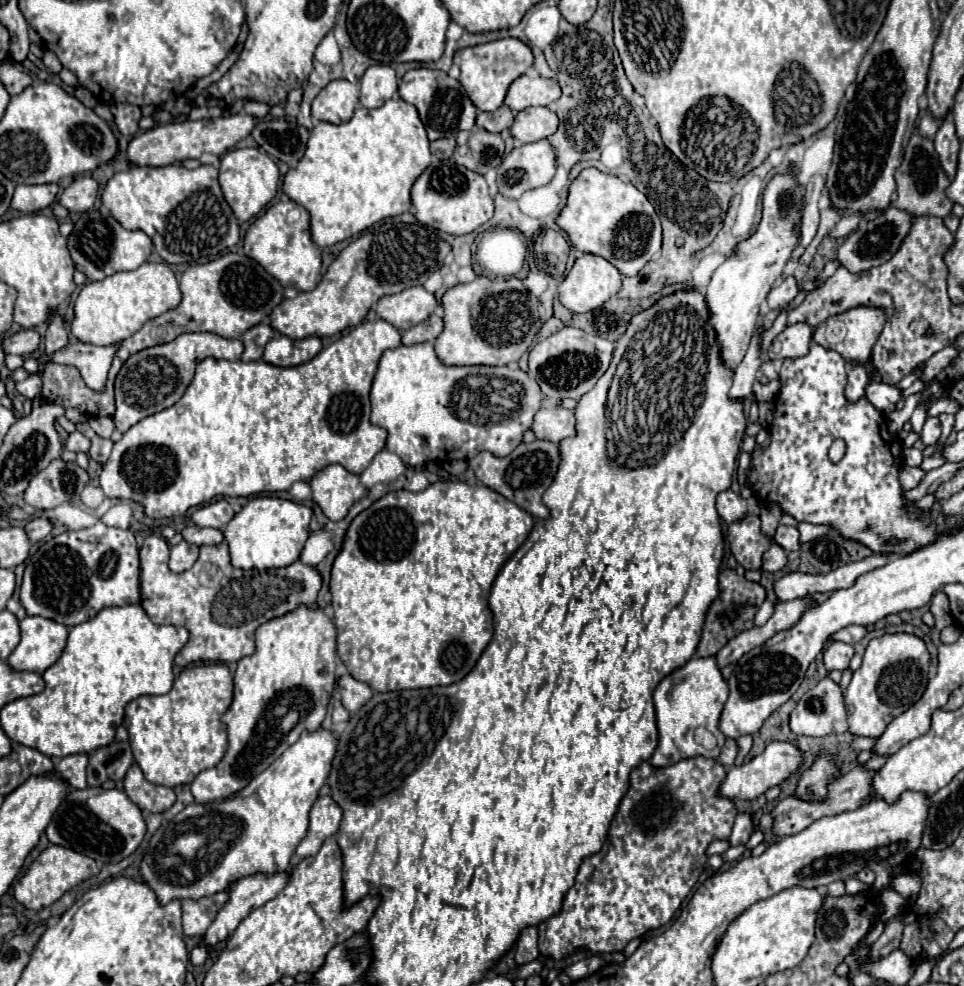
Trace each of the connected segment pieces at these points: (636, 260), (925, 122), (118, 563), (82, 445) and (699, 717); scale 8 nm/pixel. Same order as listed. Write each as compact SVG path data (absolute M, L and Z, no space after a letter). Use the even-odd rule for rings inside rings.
M592 167L584 169L572 181L568 203L556 223L568 233L578 251L604 257L626 277L638 275L640 269L660 253L662 245L662 225L650 201L632 183Z
M929 113L923 115L917 132L924 137L934 139L934 136L944 119L934 119Z
M98 521L88 529L52 537L26 561L20 601L28 615L40 615L66 627L86 623L106 607L140 603L140 559L134 533Z
M74 431L74 433L68 435L64 447L70 449L70 451L74 451L74 453L80 453L80 451L82 451L82 453L88 453L90 443L92 443L92 441L90 441L88 437L84 437L80 431Z
M690 659L684 667L670 673L654 691L654 705L656 705L656 719L658 719L658 747L650 759L654 767L666 767L686 757L702 755L718 759L718 747L706 751L702 745L694 741L694 729L704 725L708 731L721 738L718 728L718 717L722 707L728 699L728 683L722 679L720 669L712 659Z

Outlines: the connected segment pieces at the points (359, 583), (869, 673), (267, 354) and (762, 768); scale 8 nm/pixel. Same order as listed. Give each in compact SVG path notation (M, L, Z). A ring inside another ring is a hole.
M436 481L428 489L420 493L412 491L392 491L386 493L382 499L372 503L366 511L362 511L348 529L344 547L332 565L330 575L330 593L332 593L332 609L334 609L334 623L338 629L338 653L350 671L350 675L362 683L368 683L374 691L400 691L400 689L420 689L420 687L436 687L436 685L452 685L462 681L478 663L484 649L490 645L494 637L494 621L492 611L488 607L490 587L514 553L528 537L534 527L534 519L528 511L520 509L516 503L504 499L500 493L492 491L484 485L468 485L462 481ZM362 649L370 651L368 659L362 659Z
M896 633L872 639L866 647L862 667L852 675L852 681L844 693L850 733L860 737L882 735L884 727L896 715L902 715L922 697L928 683L928 665L930 655L924 641L916 635Z
M276 335L274 339L268 341L262 359L276 367L294 367L310 361L320 349L322 343L318 337L308 337L298 343L284 335Z
M786 741L770 743L766 747L766 751L756 755L752 761L744 763L742 767L728 769L726 781L720 787L720 795L730 797L730 799L756 799L758 795L762 795L768 789L772 789L772 787L780 785L782 781L786 781L790 775L798 773L802 765L804 765L804 753L796 745L786 743Z

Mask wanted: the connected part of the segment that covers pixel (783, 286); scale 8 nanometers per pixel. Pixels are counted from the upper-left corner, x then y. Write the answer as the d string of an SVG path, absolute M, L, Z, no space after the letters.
M786 275L770 293L768 293L768 307L770 309L784 309L794 297L798 295L798 283L792 275Z

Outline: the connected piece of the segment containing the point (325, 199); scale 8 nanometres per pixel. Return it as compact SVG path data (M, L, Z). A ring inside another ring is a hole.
M394 97L378 109L358 107L348 123L318 123L310 131L304 159L294 169L288 169L284 177L284 193L294 203L308 209L314 243L318 247L328 247L358 235L360 231L372 227L386 217L410 211L410 189L414 181L422 175L422 171L430 165L430 159L430 141L426 137L426 129L418 117L416 107L400 97Z

